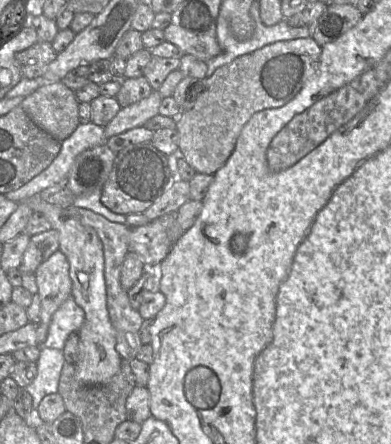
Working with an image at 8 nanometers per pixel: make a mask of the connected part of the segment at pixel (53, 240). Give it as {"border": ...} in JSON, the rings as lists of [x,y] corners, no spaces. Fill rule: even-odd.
{"border":[[[48,231],[30,237],[27,248],[23,253],[19,271],[34,274],[37,267],[59,250],[57,231]]]}

